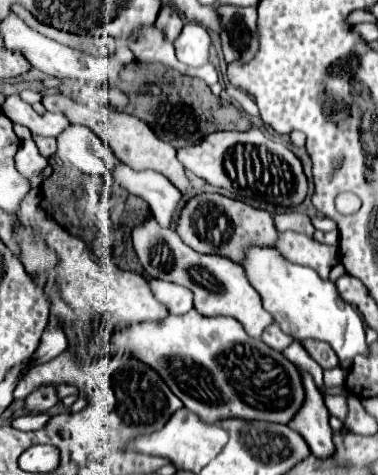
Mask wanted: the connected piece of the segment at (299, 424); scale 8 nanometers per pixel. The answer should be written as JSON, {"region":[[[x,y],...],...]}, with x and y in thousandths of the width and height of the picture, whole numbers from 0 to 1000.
{"region":[[[788,773],[788,781],[799,789],[799,815],[810,823],[810,848],[799,848],[799,857],[788,861],[788,874],[778,878],[778,886],[762,891],[762,899],[788,907],[810,924],[820,949],[836,962],[857,966],[857,962],[878,958],[878,949],[884,949],[878,903],[868,895],[873,869],[857,853],[852,827],[836,819],[820,789],[810,789],[794,773]]]}

